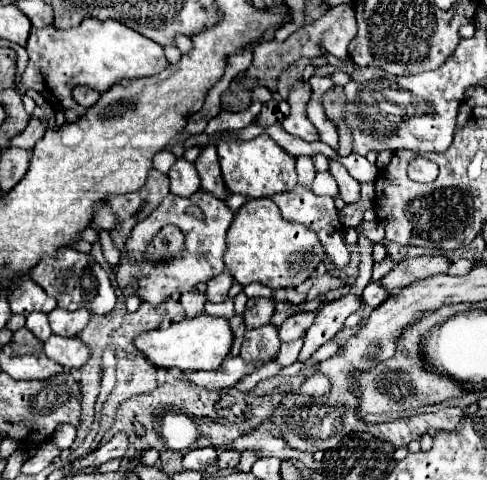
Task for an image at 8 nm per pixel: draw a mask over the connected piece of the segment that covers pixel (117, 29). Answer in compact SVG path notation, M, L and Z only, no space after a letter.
M84 19L78 27L64 31L52 25L44 29L32 29L28 37L28 57L28 65L20 77L20 85L16 91L24 95L28 89L32 89L40 93L48 103L58 107L59 102L62 109L75 110L79 116L86 109L72 98L72 89L76 85L88 85L104 93L120 79L148 77L168 67L164 49L158 43L114 19Z

